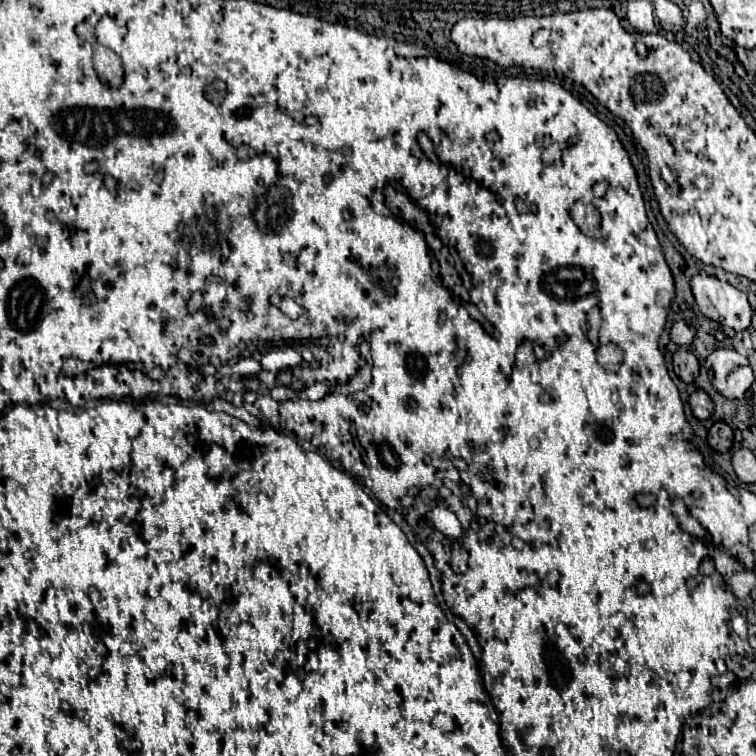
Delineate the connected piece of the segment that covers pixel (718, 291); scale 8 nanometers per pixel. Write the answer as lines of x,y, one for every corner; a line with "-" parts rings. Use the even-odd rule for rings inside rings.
709,275
693,277
691,287
701,313
709,319
735,331
745,331
751,325
753,311
743,291

